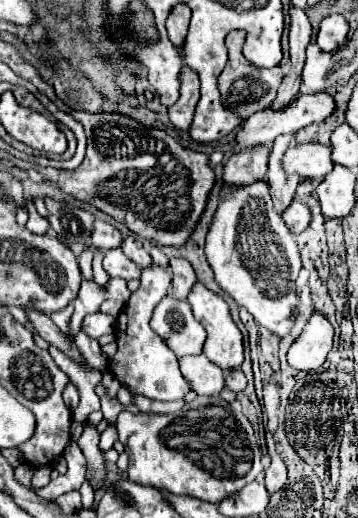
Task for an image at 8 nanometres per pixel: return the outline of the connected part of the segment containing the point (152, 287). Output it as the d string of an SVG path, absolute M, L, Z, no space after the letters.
M151 266L141 272L141 286L137 292L131 294L129 302L121 310L115 326L115 340L117 340L117 354L109 360L109 370L115 378L129 390L131 396L147 396L151 400L171 402L181 400L191 388L179 370L177 356L173 350L151 330L149 320L155 306L169 294L171 286L171 272Z

